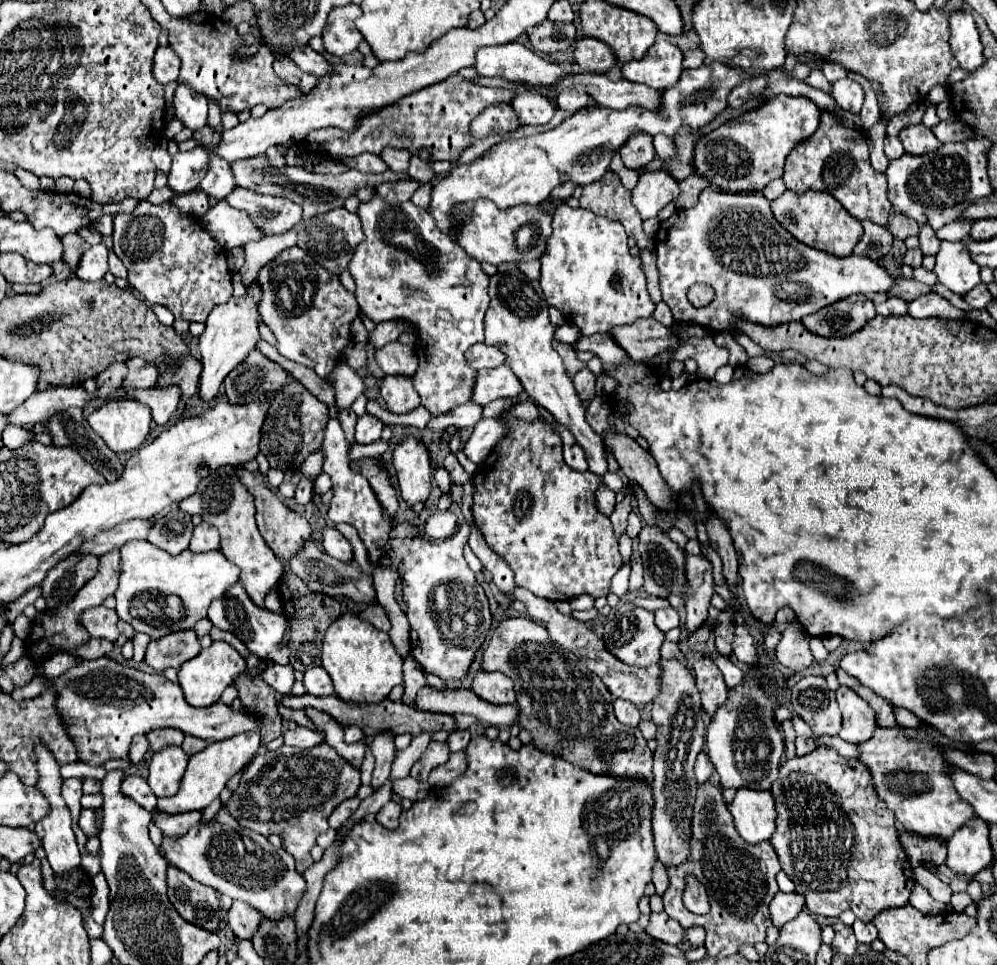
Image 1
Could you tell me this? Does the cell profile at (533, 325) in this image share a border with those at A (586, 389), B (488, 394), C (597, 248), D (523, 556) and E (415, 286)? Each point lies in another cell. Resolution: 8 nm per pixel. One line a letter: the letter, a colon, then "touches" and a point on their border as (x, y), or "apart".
A: touches (574, 391)
B: touches (515, 376)
C: touches (543, 293)
D: touches (594, 473)
E: touches (486, 309)

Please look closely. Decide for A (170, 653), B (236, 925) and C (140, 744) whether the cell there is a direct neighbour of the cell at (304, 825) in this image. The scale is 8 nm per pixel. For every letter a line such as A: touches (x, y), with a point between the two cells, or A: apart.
A: apart
B: apart
C: apart

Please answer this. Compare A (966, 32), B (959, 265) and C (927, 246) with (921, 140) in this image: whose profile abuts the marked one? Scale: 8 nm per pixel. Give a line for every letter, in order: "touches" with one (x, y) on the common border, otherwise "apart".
A: apart
B: apart
C: apart

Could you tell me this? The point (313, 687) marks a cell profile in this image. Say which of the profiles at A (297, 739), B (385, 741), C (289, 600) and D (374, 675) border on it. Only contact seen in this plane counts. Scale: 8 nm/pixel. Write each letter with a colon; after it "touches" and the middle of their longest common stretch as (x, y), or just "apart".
A: apart
B: apart
C: touches (312, 666)
D: touches (329, 678)

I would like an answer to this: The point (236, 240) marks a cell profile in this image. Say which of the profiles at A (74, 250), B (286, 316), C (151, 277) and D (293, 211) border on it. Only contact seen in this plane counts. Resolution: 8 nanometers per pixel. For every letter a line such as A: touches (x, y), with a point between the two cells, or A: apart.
A: apart
B: apart
C: touches (211, 235)
D: touches (247, 215)

